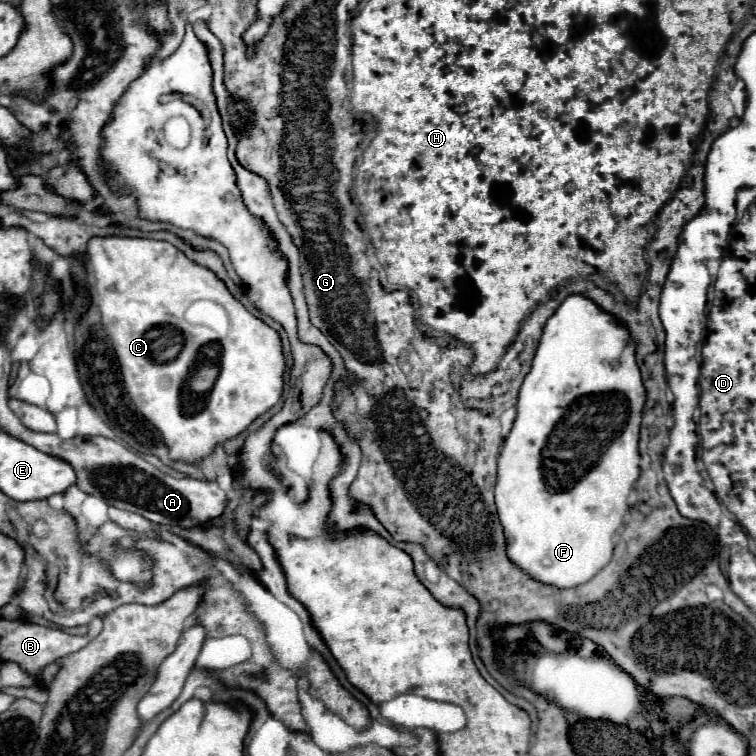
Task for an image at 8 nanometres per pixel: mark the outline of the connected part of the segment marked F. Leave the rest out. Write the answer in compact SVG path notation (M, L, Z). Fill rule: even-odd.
M570 294L560 308L548 318L544 326L544 334L540 338L540 344L534 354L532 368L528 376L524 378L518 394L518 414L512 424L512 430L504 442L504 448L498 458L498 472L496 472L496 486L494 486L494 500L496 500L496 510L500 524L504 528L506 536L506 556L522 568L528 576L534 576L534 580L542 584L550 584L556 588L574 588L590 578L594 578L612 558L612 548L614 548L614 534L622 528L622 518L628 512L628 494L632 492L638 476L640 476L640 452L638 452L638 430L640 430L640 420L642 420L642 408L646 400L646 390L642 386L642 378L636 366L636 356L634 356L636 344L630 338L630 332L626 324L618 322L612 314L600 310L592 300L584 298L582 294Z

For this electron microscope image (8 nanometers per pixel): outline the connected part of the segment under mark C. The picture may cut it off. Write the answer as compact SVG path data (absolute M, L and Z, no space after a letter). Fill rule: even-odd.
M92 238L88 242L88 254L90 254L90 266L96 274L96 292L98 292L98 306L100 306L100 314L102 314L102 322L106 328L106 334L112 340L114 352L118 356L120 368L122 368L122 378L126 384L126 390L132 398L132 402L136 404L136 408L162 432L162 438L170 450L170 458L172 460L182 460L182 462L190 462L190 464L198 464L204 456L208 456L216 444L222 444L224 440L230 440L234 436L238 436L254 418L258 418L260 414L264 414L268 408L272 408L280 396L282 396L282 374L284 374L284 354L282 354L282 342L276 330L272 330L270 326L266 326L260 318L252 316L224 286L222 280L216 278L214 272L210 272L208 268L202 268L198 264L194 264L192 260L188 260L178 248L174 248L170 242L160 242L160 240L148 240L148 238ZM198 300L212 300L212 302L220 302L218 306L224 310L224 316L228 316L228 326L224 328L208 328L208 326L194 326L188 322L186 312L188 308L198 302ZM212 344L212 352L218 352L218 378L214 380L214 392L194 392L190 388L190 378L192 378L192 370L194 370L194 362L200 354L200 348Z

